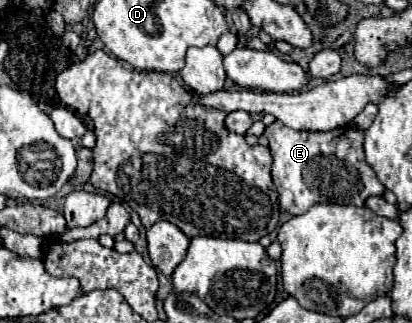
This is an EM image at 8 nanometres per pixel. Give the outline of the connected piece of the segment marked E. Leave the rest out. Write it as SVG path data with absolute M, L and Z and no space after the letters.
M279 121L265 127L273 155L273 183L279 193L279 205L291 215L301 215L315 203L339 203L363 207L367 197L383 195L385 185L377 179L363 155L363 129L337 127L325 133L295 131Z

